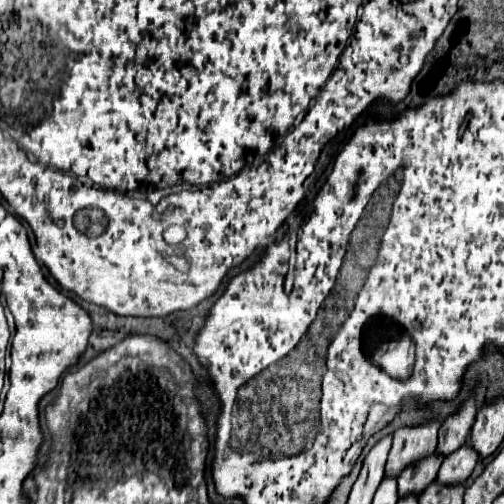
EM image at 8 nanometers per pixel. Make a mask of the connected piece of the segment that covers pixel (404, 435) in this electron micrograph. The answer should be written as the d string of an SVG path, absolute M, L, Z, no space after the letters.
M428 423L422 427L398 429L392 439L392 449L388 453L384 477L398 477L406 467L430 457L436 449L438 423Z

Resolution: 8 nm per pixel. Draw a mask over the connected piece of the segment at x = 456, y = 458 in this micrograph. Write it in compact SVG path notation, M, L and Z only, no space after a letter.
M466 443L462 449L454 451L450 457L442 461L442 467L438 471L438 479L442 485L462 485L474 471L474 465L478 461L478 453L472 453L474 449Z

